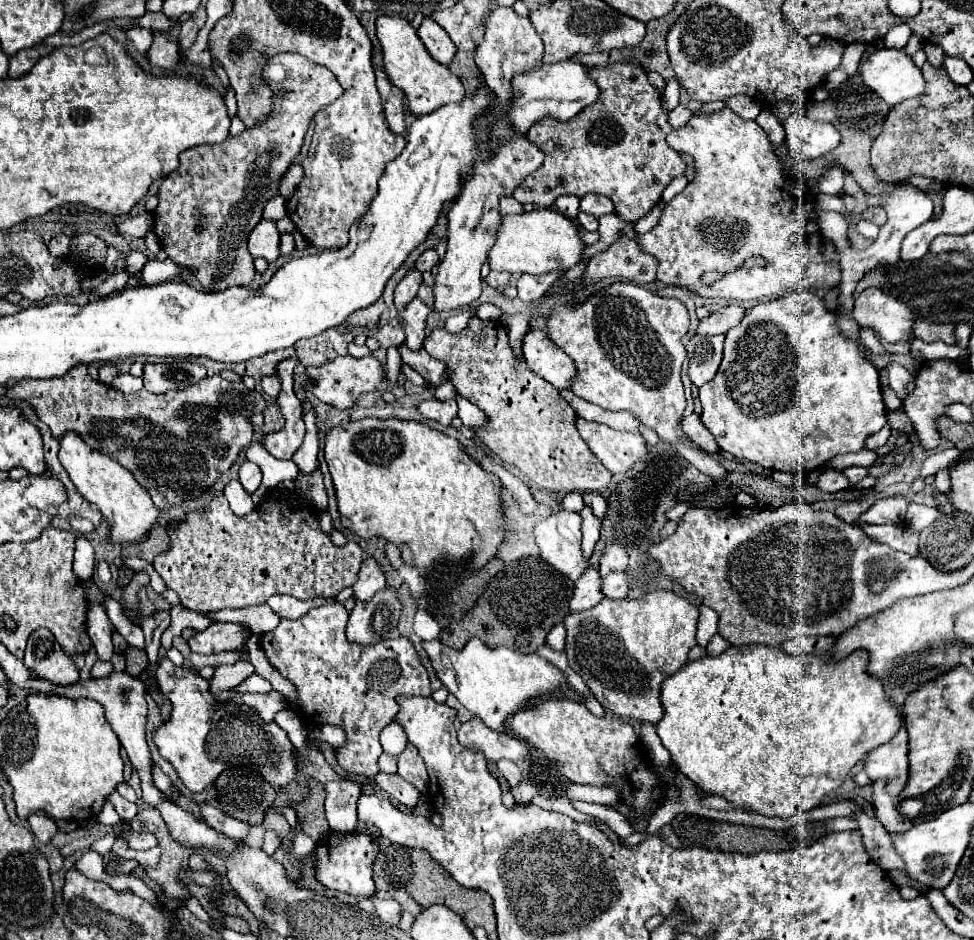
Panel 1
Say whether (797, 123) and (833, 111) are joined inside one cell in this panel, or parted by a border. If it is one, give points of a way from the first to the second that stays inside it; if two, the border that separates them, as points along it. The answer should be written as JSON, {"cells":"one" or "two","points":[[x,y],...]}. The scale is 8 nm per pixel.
{"cells":"two","points":[[806,114],[811,119],[832,123],[841,134],[840,145],[824,156]]}

